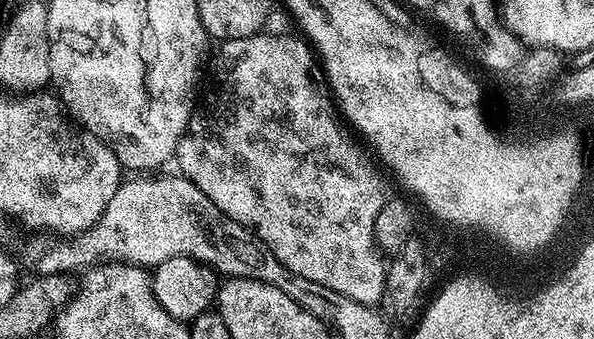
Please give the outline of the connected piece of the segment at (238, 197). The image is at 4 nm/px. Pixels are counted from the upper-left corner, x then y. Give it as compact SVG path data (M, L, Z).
M255 35L252 37L245 37L244 39L232 39L231 41L221 42L217 47L218 54L214 57L214 66L210 69L210 81L214 85L218 85L215 89L210 89L206 93L206 102L199 104L197 108L195 108L194 112L190 114L190 126L186 128L186 133L180 139L180 143L178 144L178 151L176 154L176 162L178 161L180 173L182 176L187 177L192 183L196 185L216 205L220 211L224 212L232 218L233 220L238 221L240 224L244 226L244 228L248 228L254 235L258 238L259 241L262 241L265 245L265 248L268 253L271 253L275 256L275 259L279 261L280 264L283 265L284 268L287 269L289 274L294 274L296 276L302 276L304 279L311 282L314 287L321 287L323 285L326 289L331 289L332 292L336 293L339 298L346 298L348 300L355 300L360 305L369 305L369 306L377 306L379 302L382 300L382 292L384 291L384 283L386 282L386 275L388 272L387 262L384 260L383 254L380 252L377 245L374 243L374 224L376 223L376 215L380 215L380 207L388 200L387 194L382 194L382 181L378 178L378 173L376 170L370 166L370 161L365 157L364 154L361 153L360 150L357 149L356 146L353 145L352 142L349 141L348 138L342 134L342 129L338 126L339 118L336 116L335 110L332 108L331 102L327 100L325 101L322 98L322 93L318 90L318 85L314 82L314 65L316 69L316 61L312 56L312 49L309 44L305 40L297 41L294 38L294 35Z

